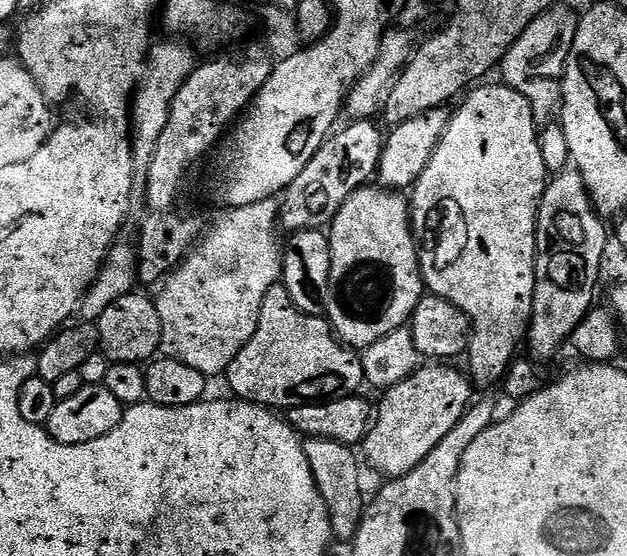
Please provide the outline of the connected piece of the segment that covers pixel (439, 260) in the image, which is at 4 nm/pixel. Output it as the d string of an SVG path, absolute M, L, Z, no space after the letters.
M481 84L470 89L465 97L460 99L461 107L452 111L447 128L419 180L411 187L411 221L413 223L413 239L417 242L417 262L421 265L421 278L425 281L430 295L455 304L469 319L469 358L468 377L478 391L489 392L493 385L500 383L509 365L514 362L518 353L517 345L524 343L527 338L529 321L533 315L533 293L535 292L535 256L537 255L537 205L541 202L541 193L547 185L547 171L543 164L543 152L539 141L539 122L533 116L531 104L525 96L519 94L504 84Z

